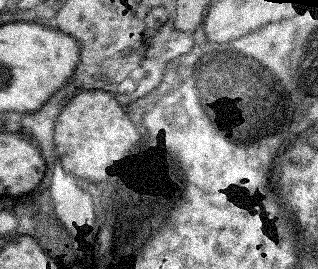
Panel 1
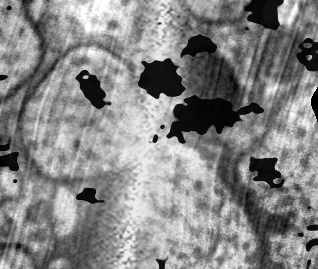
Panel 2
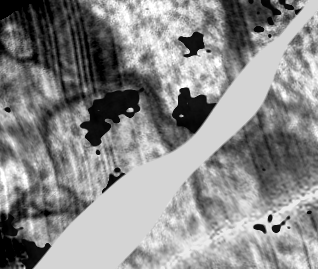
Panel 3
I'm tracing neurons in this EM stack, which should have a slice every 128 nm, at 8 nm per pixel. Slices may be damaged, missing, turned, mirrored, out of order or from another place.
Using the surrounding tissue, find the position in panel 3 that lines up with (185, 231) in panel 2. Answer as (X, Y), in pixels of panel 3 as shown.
(161, 47)

